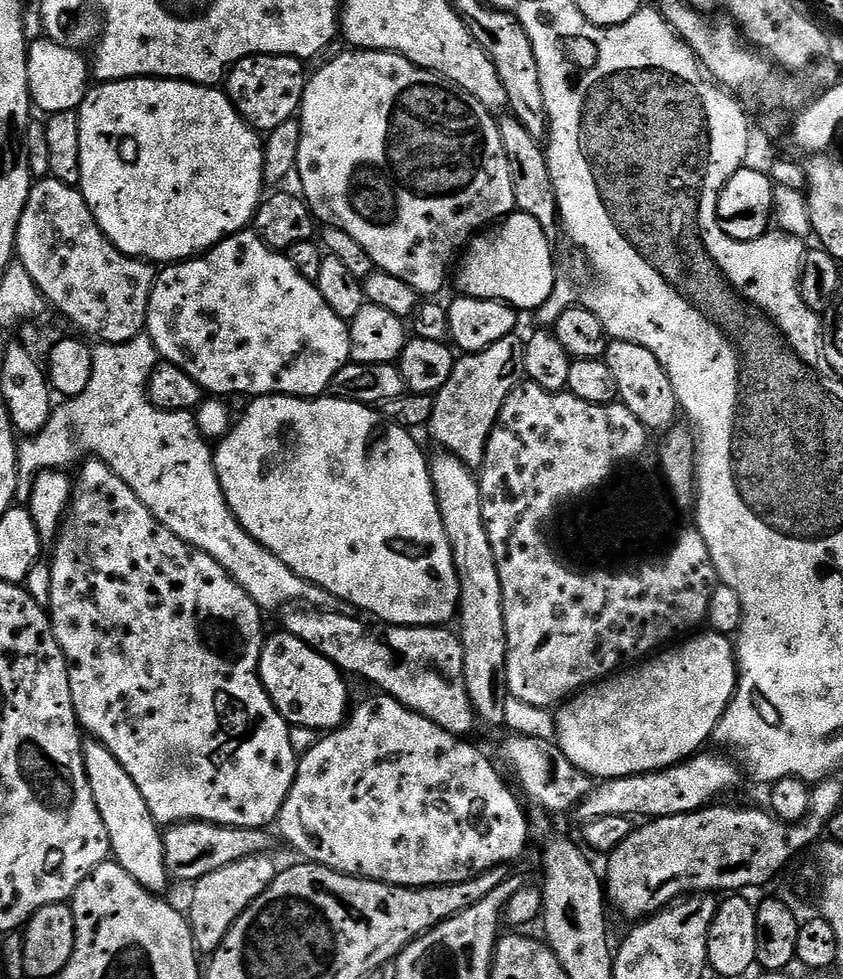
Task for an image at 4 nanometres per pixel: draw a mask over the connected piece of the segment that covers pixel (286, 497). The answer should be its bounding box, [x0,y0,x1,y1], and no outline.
[214,396,460,628]

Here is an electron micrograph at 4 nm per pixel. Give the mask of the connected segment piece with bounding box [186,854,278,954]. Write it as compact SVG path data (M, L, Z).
M261 854L242 858L230 866L222 866L222 870L214 870L214 874L206 874L206 878L195 881L192 888L192 905L186 908L188 925L196 943L196 951L200 954L217 952L226 938L230 926L238 922L238 918L274 882L278 865L271 860L271 855Z

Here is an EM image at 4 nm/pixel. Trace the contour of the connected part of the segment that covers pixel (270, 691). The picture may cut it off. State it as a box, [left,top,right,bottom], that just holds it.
[260,630,350,734]

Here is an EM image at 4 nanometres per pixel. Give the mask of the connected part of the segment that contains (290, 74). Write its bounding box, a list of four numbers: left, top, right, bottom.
[226,56,306,134]

